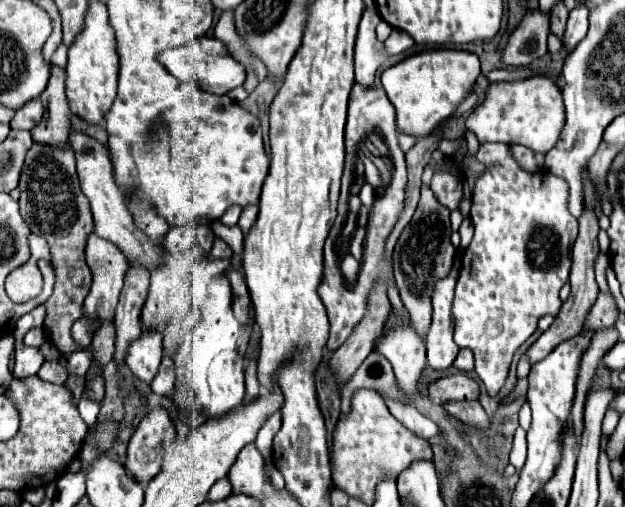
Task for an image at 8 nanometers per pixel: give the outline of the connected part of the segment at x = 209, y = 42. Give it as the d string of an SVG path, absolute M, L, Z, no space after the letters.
M195 38L189 44L183 44L181 48L171 48L163 50L159 54L159 62L173 74L175 78L183 82L195 82L201 90L211 92L211 94L227 94L229 90L241 86L245 82L245 70L243 66L227 52L225 44L219 42L217 38Z

